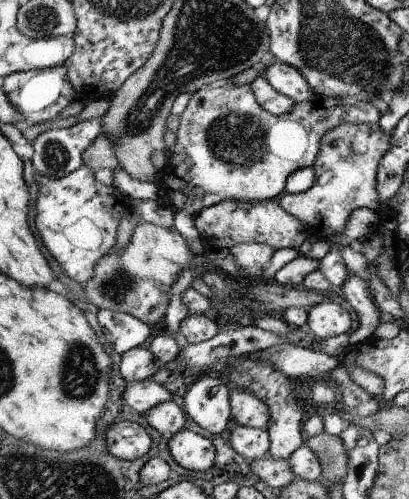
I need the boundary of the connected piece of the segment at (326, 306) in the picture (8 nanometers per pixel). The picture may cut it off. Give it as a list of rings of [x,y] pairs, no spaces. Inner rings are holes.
[[[331,300],[315,304],[307,314],[307,328],[319,339],[346,334],[352,326],[350,312]]]

